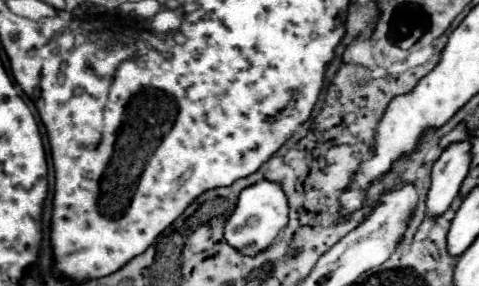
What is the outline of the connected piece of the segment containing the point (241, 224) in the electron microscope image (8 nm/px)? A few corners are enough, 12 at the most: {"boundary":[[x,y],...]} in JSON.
{"boundary":[[276,183],[240,193],[224,239],[256,255],[288,225]]}

